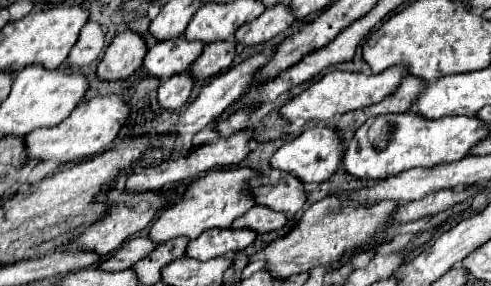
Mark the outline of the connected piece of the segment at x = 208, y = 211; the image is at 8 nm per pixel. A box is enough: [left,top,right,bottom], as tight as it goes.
[148,169,256,245]

